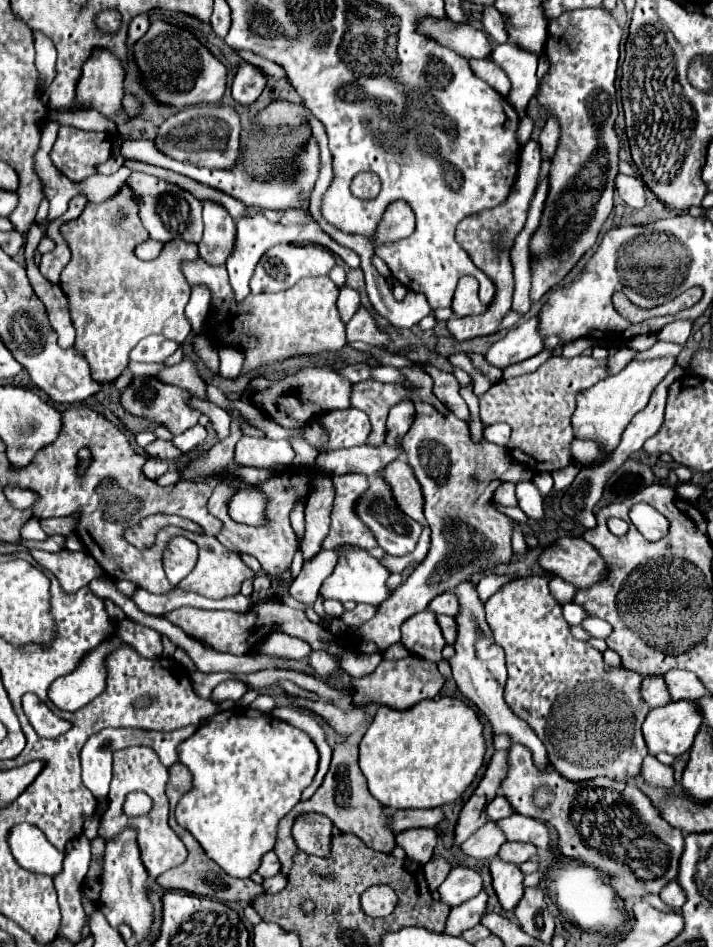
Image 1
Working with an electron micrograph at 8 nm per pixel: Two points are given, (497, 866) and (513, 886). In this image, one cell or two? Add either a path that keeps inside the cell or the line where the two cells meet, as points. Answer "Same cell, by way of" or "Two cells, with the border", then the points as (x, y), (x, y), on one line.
Same cell, by way of (506, 876)

